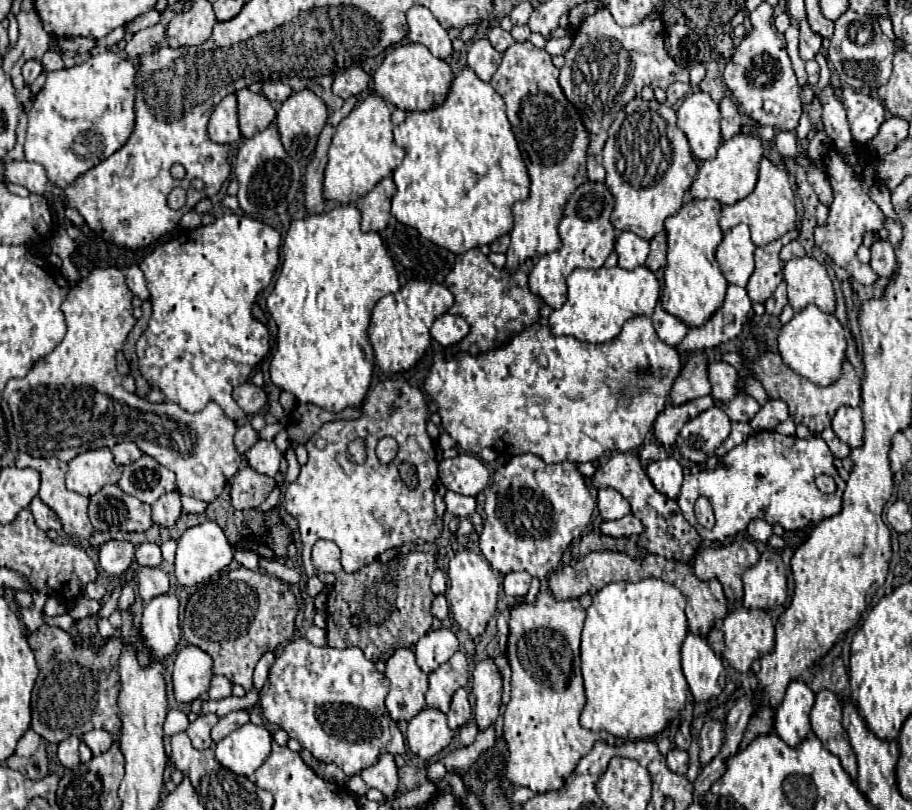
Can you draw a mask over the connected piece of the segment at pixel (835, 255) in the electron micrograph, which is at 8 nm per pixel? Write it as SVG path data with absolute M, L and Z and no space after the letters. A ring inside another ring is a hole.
M830 148L826 152L824 164L828 168L826 174L828 174L828 180L834 190L834 202L830 206L830 216L828 216L826 226L816 226L814 240L822 252L826 252L838 266L846 268L860 284L872 284L878 276L870 270L870 266L864 266L856 260L856 250L862 244L864 232L878 232L882 228L882 220L884 220L884 214L880 212L880 208L866 194L866 190L876 180L874 164L870 158L866 158L862 174L856 174L854 168L844 160L844 156L840 152L836 152L834 148Z

